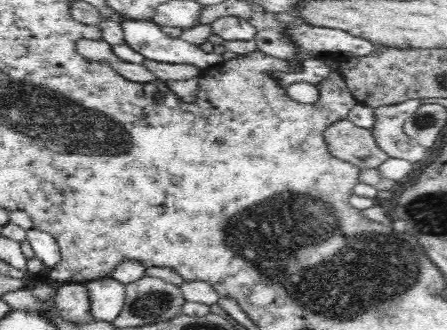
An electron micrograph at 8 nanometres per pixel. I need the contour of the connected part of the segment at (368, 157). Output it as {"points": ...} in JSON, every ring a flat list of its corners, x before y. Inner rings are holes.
{"points":[[348,119,326,128,324,140,332,156,363,169,377,169,389,156,378,147,371,129,354,125]]}

